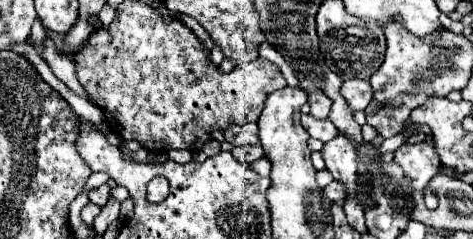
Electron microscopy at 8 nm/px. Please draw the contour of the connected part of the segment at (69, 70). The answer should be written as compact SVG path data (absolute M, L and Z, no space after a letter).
M51 39L45 41L45 55L43 55L43 59L45 59L47 65L51 67L51 71L53 71L73 93L77 93L81 99L93 103L91 95L85 91L85 87L83 87L83 85L77 81L77 77L75 77L75 65L73 65L73 61L71 61L69 57L65 57L65 55L59 55L59 53L55 51L55 45L53 45Z

